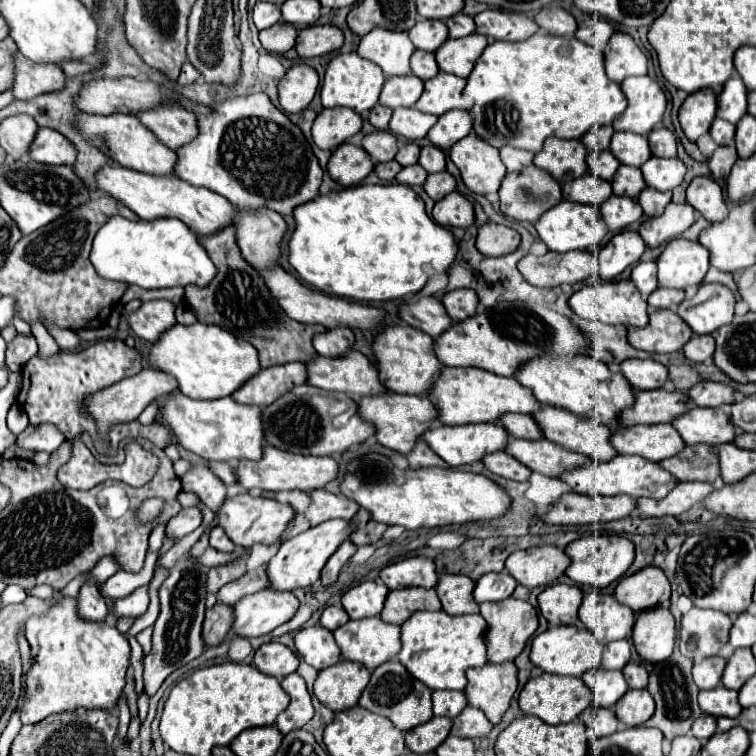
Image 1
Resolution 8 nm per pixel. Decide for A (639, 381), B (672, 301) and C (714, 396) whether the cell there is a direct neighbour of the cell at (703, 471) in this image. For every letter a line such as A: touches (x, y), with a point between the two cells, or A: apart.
A: apart
B: apart
C: apart

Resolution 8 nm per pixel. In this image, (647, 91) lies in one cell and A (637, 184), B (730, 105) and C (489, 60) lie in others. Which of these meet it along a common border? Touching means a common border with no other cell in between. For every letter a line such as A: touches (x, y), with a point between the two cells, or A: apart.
A: apart
B: apart
C: touches (627, 104)

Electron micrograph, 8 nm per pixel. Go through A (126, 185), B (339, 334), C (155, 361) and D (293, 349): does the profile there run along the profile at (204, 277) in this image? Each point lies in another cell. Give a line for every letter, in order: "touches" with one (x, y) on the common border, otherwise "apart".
A: touches (174, 218)
B: apart
C: apart
D: touches (211, 261)

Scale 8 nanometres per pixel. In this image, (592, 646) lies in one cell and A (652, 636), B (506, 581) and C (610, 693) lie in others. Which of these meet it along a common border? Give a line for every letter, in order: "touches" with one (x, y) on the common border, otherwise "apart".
A: apart
B: apart
C: touches (592, 669)

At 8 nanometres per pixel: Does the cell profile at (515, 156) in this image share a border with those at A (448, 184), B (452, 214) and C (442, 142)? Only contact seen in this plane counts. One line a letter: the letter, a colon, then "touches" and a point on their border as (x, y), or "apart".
A: apart
B: apart
C: apart

